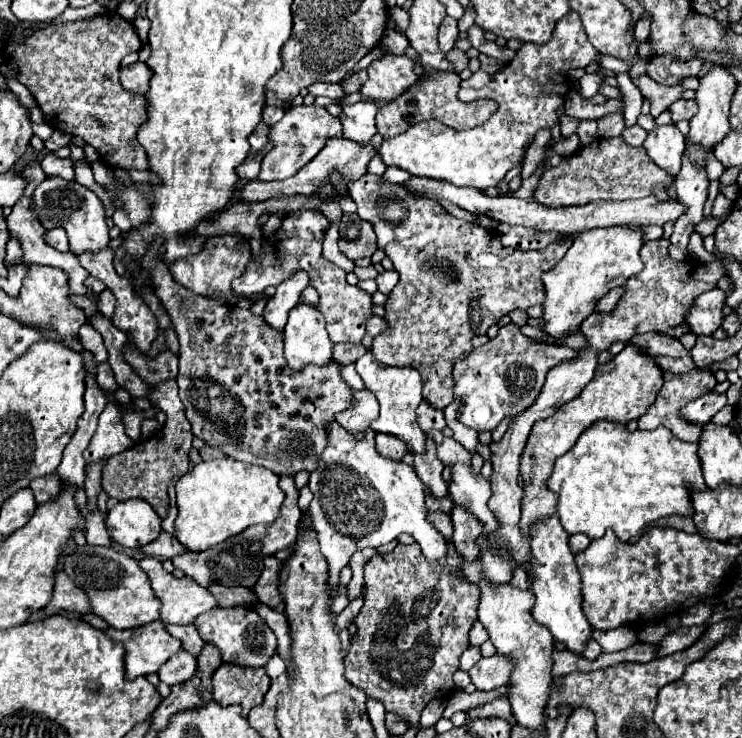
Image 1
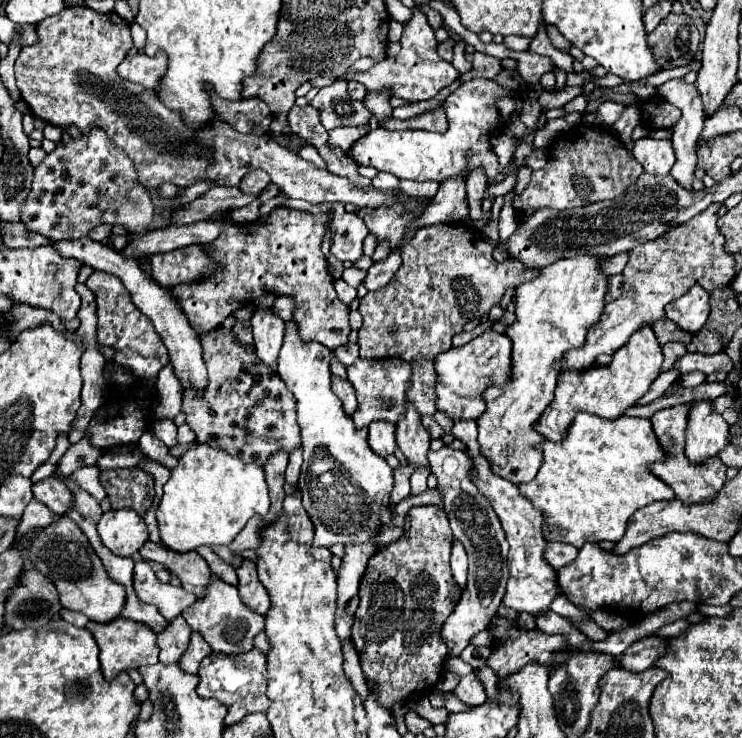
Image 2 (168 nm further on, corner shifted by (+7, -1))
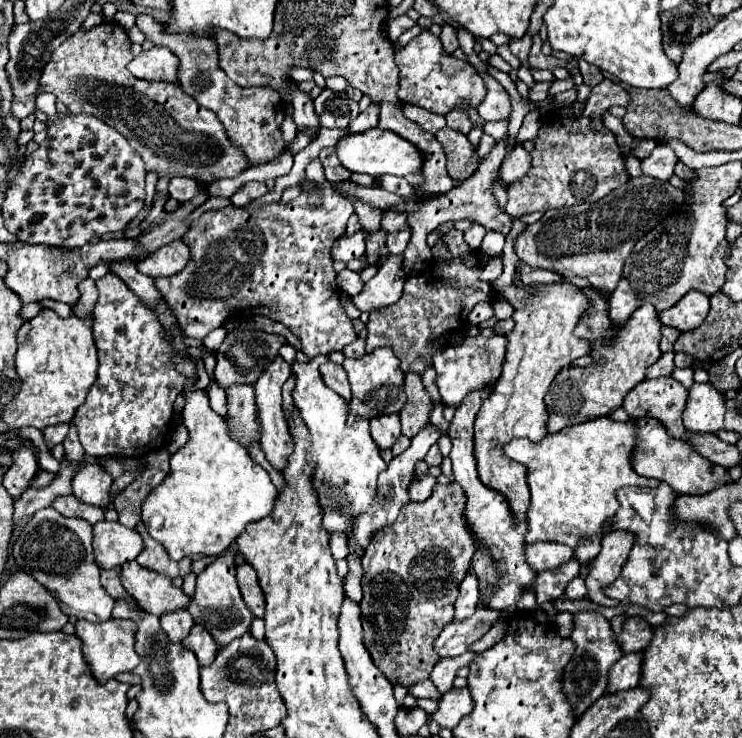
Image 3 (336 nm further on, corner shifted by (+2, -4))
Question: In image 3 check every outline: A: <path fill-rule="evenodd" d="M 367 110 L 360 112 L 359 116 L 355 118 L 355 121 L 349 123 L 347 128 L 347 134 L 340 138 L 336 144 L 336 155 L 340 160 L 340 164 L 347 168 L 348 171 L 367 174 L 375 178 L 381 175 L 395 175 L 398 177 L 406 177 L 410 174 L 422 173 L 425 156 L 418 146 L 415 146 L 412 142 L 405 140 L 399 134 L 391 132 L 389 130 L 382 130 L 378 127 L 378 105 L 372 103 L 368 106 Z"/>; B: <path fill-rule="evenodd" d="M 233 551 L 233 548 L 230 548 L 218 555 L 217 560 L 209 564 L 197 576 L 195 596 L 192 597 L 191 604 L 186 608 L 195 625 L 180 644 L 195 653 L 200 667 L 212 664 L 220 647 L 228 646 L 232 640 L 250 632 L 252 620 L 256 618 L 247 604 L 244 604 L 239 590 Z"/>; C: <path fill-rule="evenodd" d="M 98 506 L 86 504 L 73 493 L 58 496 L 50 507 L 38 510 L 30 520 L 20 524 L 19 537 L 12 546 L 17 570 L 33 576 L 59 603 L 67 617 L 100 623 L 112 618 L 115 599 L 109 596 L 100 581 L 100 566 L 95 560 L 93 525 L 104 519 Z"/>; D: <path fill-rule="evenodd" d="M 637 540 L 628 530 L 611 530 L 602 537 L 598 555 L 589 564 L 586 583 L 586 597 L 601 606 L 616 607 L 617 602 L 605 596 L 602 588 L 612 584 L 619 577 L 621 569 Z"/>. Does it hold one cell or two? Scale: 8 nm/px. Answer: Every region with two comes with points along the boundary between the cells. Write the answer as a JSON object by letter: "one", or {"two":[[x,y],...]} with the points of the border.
{"A":{"two":[[377,127],[371,127],[358,133],[347,134]]},"B":{"two":[[195,624],[198,623],[219,647]]},"C":{"two":[[49,507],[56,509],[66,517],[85,519],[92,525]]},"D":"one"}

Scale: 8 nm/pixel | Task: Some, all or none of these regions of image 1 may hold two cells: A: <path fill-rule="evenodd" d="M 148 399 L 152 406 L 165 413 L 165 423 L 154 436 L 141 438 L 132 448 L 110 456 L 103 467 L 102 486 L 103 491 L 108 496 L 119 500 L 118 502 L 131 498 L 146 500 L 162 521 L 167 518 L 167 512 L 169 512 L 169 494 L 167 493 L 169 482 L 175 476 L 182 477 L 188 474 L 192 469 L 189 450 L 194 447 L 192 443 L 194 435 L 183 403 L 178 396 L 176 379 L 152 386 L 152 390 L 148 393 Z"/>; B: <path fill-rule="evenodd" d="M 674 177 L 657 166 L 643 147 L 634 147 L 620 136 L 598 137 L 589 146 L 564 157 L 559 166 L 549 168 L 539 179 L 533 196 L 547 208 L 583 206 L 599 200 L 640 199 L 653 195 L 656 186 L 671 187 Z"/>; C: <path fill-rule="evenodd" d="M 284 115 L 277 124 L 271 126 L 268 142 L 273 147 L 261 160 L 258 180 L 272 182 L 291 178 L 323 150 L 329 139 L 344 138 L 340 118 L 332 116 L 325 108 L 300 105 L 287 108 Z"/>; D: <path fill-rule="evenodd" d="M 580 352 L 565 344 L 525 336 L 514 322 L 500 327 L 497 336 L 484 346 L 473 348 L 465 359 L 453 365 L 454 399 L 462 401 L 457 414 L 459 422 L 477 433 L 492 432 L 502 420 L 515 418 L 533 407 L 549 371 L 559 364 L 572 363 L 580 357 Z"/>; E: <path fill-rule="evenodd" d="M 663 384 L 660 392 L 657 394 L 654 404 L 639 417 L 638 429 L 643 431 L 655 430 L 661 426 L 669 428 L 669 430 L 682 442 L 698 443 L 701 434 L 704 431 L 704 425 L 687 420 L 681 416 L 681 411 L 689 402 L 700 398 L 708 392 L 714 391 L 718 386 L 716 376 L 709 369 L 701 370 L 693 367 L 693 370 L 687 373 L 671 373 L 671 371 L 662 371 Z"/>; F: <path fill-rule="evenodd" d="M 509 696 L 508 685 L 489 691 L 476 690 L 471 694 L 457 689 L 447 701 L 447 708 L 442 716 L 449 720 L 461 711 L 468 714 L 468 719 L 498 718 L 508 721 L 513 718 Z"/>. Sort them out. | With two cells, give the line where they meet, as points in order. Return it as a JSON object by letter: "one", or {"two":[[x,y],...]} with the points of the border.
{"A":"one","B":"one","C":"one","D":"one","E":"one","F":{"two":[[507,697],[500,696],[492,699],[467,713]]}}

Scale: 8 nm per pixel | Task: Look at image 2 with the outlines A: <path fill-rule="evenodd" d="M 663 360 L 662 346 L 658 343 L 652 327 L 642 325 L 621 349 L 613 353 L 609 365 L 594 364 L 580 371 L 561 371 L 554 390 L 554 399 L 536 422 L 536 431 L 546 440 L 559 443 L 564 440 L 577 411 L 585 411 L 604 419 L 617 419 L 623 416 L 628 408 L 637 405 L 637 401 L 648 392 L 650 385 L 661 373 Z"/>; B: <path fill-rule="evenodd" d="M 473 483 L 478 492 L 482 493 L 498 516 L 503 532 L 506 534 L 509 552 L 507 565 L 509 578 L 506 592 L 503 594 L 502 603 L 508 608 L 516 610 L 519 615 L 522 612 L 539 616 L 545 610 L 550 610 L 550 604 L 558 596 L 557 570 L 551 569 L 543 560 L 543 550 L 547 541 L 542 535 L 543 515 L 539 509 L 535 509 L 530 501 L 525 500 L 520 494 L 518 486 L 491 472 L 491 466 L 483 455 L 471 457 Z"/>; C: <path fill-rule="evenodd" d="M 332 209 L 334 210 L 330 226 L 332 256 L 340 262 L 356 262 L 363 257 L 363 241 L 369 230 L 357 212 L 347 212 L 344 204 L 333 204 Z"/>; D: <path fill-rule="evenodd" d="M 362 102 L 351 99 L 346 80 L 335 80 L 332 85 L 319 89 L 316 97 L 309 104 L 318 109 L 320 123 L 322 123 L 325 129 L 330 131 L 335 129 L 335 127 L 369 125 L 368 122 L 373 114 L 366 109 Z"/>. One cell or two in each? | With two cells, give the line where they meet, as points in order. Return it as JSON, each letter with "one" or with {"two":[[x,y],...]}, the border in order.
{"A":"one","B":"one","C":"one","D":"one"}

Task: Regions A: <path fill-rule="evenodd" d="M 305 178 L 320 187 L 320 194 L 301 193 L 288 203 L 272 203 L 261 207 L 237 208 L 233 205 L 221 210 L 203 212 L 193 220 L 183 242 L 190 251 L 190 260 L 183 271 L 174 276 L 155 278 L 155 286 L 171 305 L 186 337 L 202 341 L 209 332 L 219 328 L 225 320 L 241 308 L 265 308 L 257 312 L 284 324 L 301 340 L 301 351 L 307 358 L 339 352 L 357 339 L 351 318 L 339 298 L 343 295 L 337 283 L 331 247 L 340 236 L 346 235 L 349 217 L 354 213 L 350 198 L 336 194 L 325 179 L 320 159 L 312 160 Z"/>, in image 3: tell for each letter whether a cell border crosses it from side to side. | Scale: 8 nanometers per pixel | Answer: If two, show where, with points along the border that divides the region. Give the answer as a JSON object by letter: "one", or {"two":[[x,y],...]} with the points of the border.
{"A":"one"}

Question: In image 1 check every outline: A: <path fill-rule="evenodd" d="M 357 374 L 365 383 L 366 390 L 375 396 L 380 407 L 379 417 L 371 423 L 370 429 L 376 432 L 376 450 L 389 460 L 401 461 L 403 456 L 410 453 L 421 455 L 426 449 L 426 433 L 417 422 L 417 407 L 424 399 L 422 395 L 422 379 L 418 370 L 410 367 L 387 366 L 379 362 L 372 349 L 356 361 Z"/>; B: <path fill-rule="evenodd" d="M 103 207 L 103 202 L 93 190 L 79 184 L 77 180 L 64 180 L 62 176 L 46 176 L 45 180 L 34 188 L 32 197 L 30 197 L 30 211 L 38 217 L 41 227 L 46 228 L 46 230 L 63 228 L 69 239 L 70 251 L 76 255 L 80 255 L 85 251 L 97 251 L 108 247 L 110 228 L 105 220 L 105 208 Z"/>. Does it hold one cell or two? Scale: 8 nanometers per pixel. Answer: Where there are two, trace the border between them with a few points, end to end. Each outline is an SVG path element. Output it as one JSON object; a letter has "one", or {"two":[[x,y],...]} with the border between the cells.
{"A":{"two":[[376,433],[384,432],[395,435],[405,445],[407,450]]},"B":"one"}

